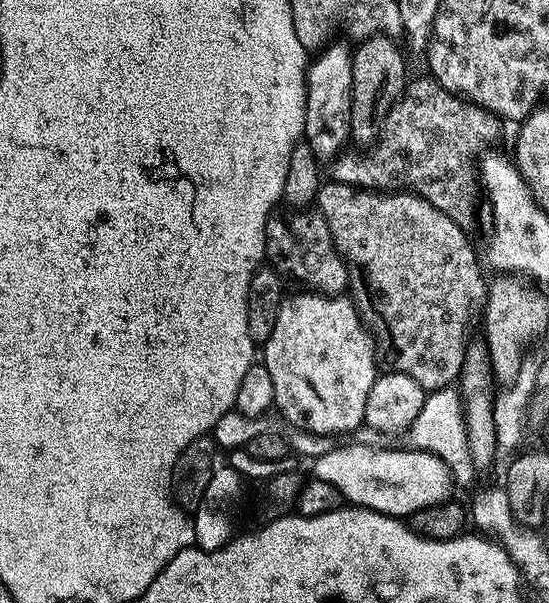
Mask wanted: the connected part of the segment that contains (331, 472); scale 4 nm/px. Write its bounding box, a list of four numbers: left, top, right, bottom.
[312,443,453,519]

